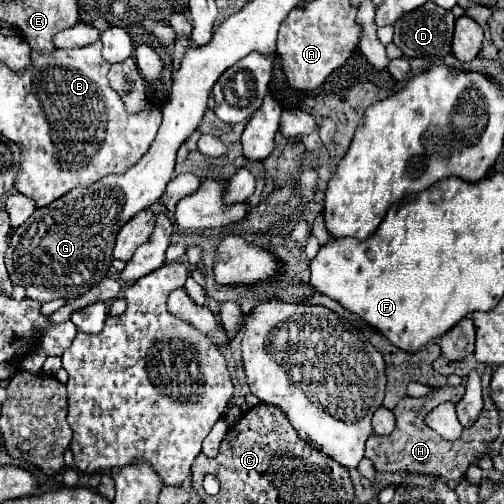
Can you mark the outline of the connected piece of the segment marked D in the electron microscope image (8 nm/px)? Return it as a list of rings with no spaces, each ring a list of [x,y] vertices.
[[[427,1],[425,5],[421,5],[419,9],[405,13],[401,19],[397,19],[395,23],[395,37],[393,43],[403,51],[403,55],[415,59],[425,59],[433,65],[441,63],[443,57],[447,57],[451,53],[451,41],[453,41],[453,27],[455,27],[455,17],[451,11],[441,9],[439,5],[435,5],[433,1]]]

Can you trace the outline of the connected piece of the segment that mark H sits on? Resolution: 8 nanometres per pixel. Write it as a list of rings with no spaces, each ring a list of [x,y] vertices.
[[[479,363],[479,375],[483,379],[483,401],[485,401],[485,405],[483,405],[479,419],[471,427],[463,429],[461,439],[445,441],[445,439],[441,439],[441,435],[437,435],[433,429],[429,429],[425,425],[425,415],[431,413],[431,409],[435,409],[439,405],[433,395],[423,397],[423,399],[405,397],[393,409],[395,419],[397,419],[393,433],[387,437],[379,437],[373,433],[373,441],[367,443],[367,457],[373,461],[375,469],[377,471],[393,471],[393,473],[405,471],[405,473],[437,475],[437,477],[443,477],[447,481],[463,479],[469,463],[477,455],[483,455],[487,451],[487,443],[499,435],[499,411],[489,397],[489,381],[493,375],[493,367]]]

